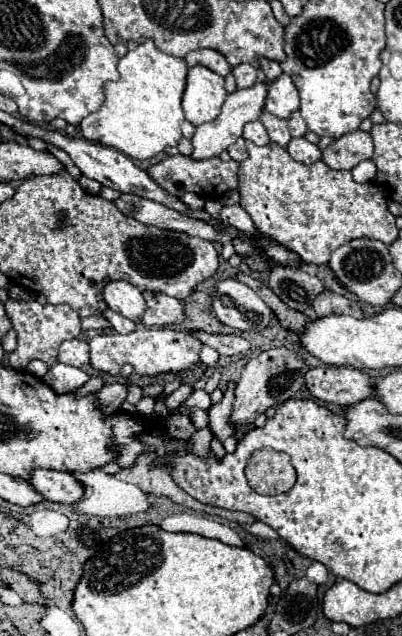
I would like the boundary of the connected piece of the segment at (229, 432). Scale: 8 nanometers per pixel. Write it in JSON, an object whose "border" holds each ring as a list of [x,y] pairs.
{"border":[[[228,380],[226,382],[226,390],[224,390],[224,398],[208,410],[210,430],[224,444],[226,452],[232,452],[236,448],[236,442],[238,442],[236,440],[236,430],[228,422],[228,418],[232,416],[232,398],[236,396],[234,394],[234,388],[236,388],[236,382],[234,380]]]}

